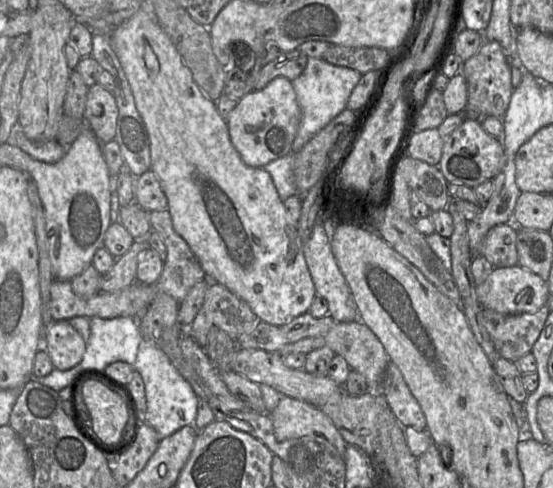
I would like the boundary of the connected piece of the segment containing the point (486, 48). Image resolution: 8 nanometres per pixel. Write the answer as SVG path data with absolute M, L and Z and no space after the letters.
M484 41L477 53L462 63L460 73L467 82L467 106L464 117L466 119L482 119L487 116L503 118L514 88L511 83L511 68L501 45L496 41Z

